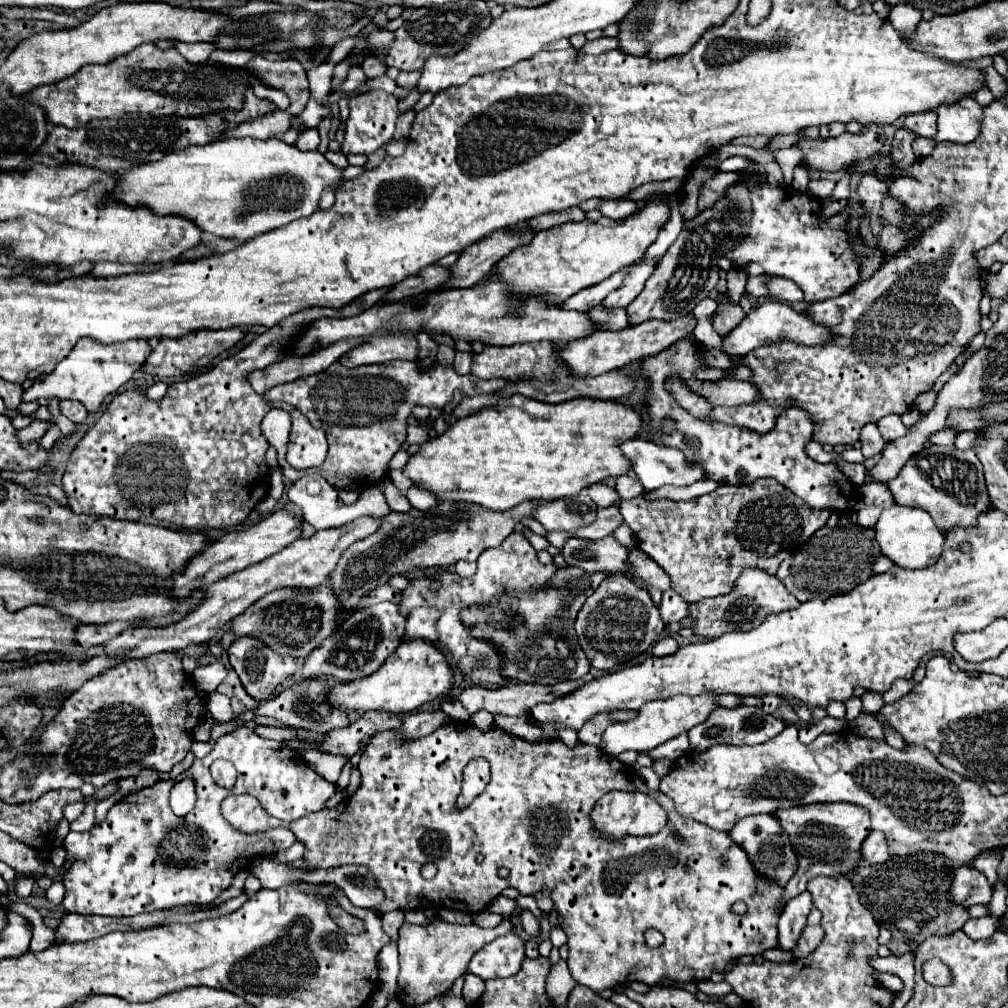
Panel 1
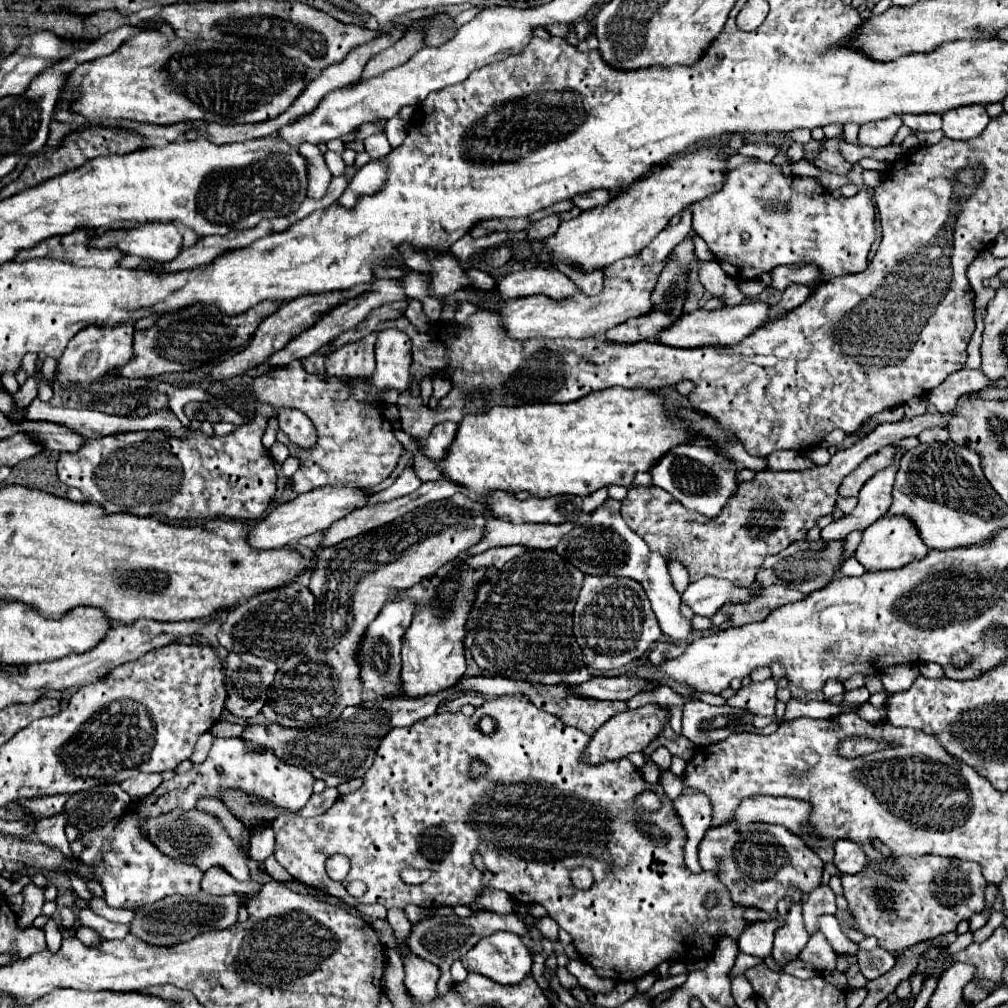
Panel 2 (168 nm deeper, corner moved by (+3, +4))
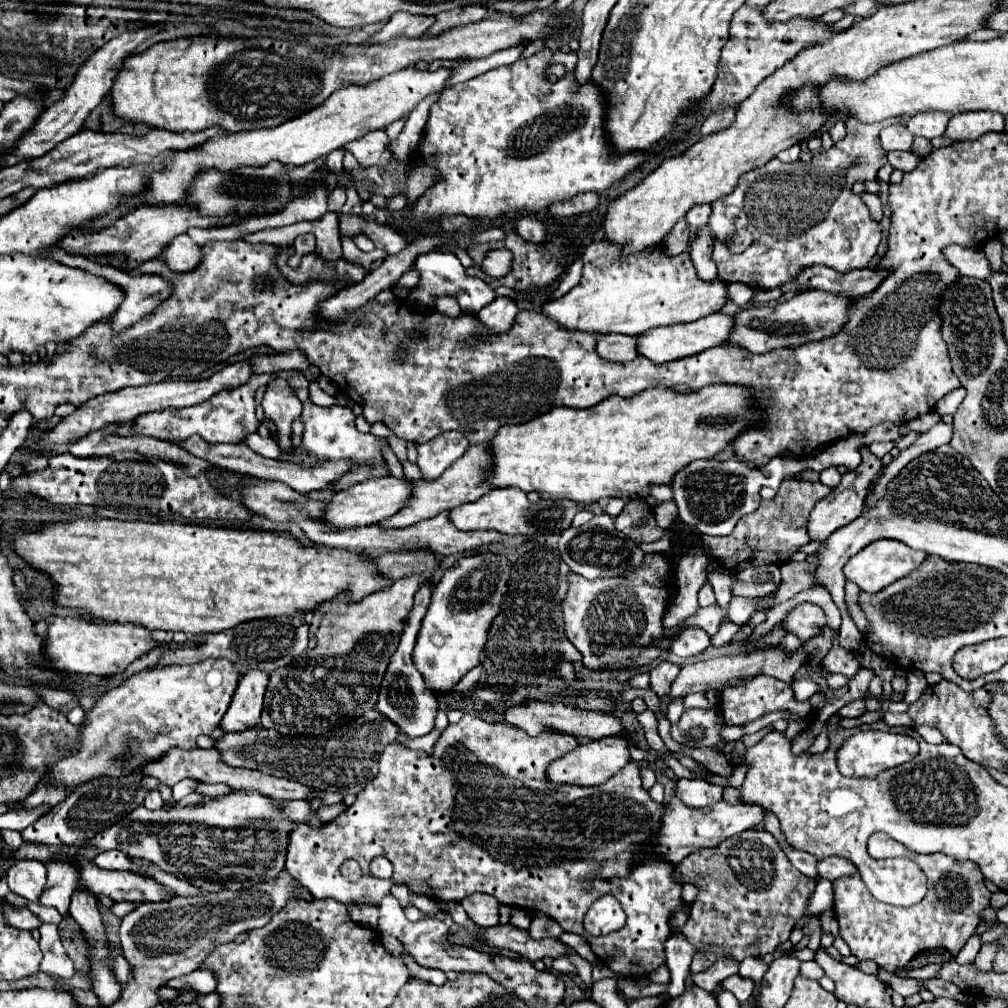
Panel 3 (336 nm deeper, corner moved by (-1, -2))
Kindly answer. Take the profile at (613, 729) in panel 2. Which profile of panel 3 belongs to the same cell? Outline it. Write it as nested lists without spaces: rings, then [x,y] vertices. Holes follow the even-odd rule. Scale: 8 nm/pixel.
[[[603,737],[579,745],[567,755],[555,759],[547,767],[547,779],[551,779],[555,785],[583,785],[583,787],[601,785],[609,777],[613,777],[619,769],[623,769],[627,761],[629,761],[629,737]]]

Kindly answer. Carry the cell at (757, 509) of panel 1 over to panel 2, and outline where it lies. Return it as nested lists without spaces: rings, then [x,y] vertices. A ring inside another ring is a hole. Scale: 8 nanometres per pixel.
[[[923,413],[913,419],[879,425],[859,443],[837,451],[823,467],[807,471],[759,471],[753,481],[741,483],[717,517],[703,517],[685,509],[665,489],[631,487],[621,501],[621,515],[627,525],[667,561],[679,561],[687,567],[691,581],[703,577],[717,577],[725,581],[739,581],[739,585],[753,585],[759,567],[767,555],[775,555],[791,541],[803,539],[817,521],[835,511],[837,489],[851,471],[855,471],[871,453],[877,453],[889,443],[899,443],[905,437],[919,435],[933,427],[947,429],[951,413]]]

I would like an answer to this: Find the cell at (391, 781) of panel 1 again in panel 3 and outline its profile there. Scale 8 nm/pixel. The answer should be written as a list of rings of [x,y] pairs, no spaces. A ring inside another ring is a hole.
[[[465,713],[455,725],[447,725],[431,753],[407,749],[397,741],[389,743],[379,757],[377,777],[357,795],[357,801],[349,809],[319,829],[305,823],[295,827],[289,837],[285,869],[299,879],[315,895],[315,899],[333,897],[341,903],[361,899],[381,903],[393,883],[403,883],[415,893],[425,893],[433,901],[461,901],[475,891],[487,893],[501,905],[525,911],[543,911],[565,931],[585,937],[599,963],[617,975],[625,979],[645,977],[665,963],[663,945],[671,935],[671,913],[677,909],[689,911],[689,907],[681,901],[681,885],[671,877],[675,867],[657,857],[645,857],[637,861],[625,879],[599,881],[593,877],[593,871],[597,871],[605,859],[631,847],[639,847],[653,837],[659,829],[663,805],[655,803],[643,789],[639,765],[635,761],[629,761],[607,783],[597,787],[555,787],[549,783],[545,777],[547,765],[571,751],[575,745],[579,743],[573,735],[547,731],[539,737],[529,737],[519,727],[509,723],[485,723],[471,713]],[[377,855],[391,861],[395,869],[391,879],[377,879],[369,873],[369,863]],[[345,859],[355,859],[361,865],[363,877],[359,881],[351,883],[343,879],[339,867]],[[585,879],[591,881],[589,887],[581,885]],[[603,895],[613,895],[619,899],[623,911],[627,913],[627,925],[621,931],[591,937],[583,929],[583,915],[591,903]]]

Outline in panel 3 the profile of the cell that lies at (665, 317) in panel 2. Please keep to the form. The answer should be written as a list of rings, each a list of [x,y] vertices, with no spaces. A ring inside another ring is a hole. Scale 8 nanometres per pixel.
[[[605,335],[597,339],[595,349],[603,359],[611,359],[615,363],[627,363],[637,357],[635,341],[637,337],[631,337],[631,335]]]

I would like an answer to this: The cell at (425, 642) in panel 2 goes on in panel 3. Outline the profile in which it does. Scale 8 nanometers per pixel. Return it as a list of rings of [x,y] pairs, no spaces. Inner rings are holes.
[[[477,553],[461,557],[451,569],[447,569],[441,577],[441,581],[435,585],[431,605],[427,609],[427,615],[421,621],[421,629],[417,635],[413,661],[423,679],[431,689],[451,689],[467,671],[479,665],[481,651],[487,643],[487,627],[491,627],[491,619],[495,619],[495,613],[499,615],[499,603],[503,603],[503,597],[509,591],[509,569],[511,563],[505,555],[497,553]]]

